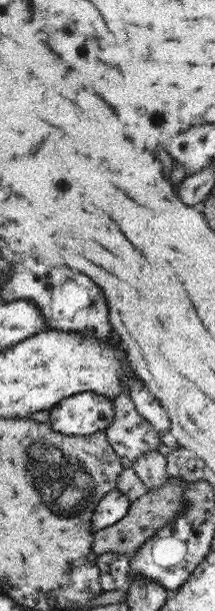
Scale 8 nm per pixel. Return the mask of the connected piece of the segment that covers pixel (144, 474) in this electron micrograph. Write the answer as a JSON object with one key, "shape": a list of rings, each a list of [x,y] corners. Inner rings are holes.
{"shape":[[[146,451],[144,455],[134,459],[131,469],[147,491],[157,490],[168,479],[166,459],[161,454],[156,454],[153,451]]]}

